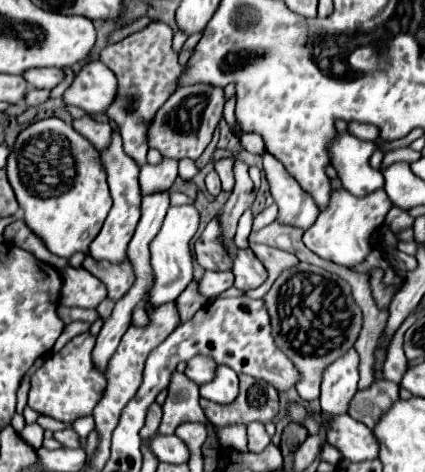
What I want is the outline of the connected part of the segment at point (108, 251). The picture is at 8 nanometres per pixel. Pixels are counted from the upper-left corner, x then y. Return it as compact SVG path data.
M118 132L112 134L110 148L106 152L102 152L102 162L104 162L104 168L108 174L108 184L110 184L110 194L112 194L114 206L112 206L100 234L90 244L90 256L98 262L108 260L110 264L122 264L126 258L128 238L132 238L132 230L136 228L136 222L140 220L140 202L142 202L142 192L140 192L140 182L138 182L140 166L124 152L122 138Z

